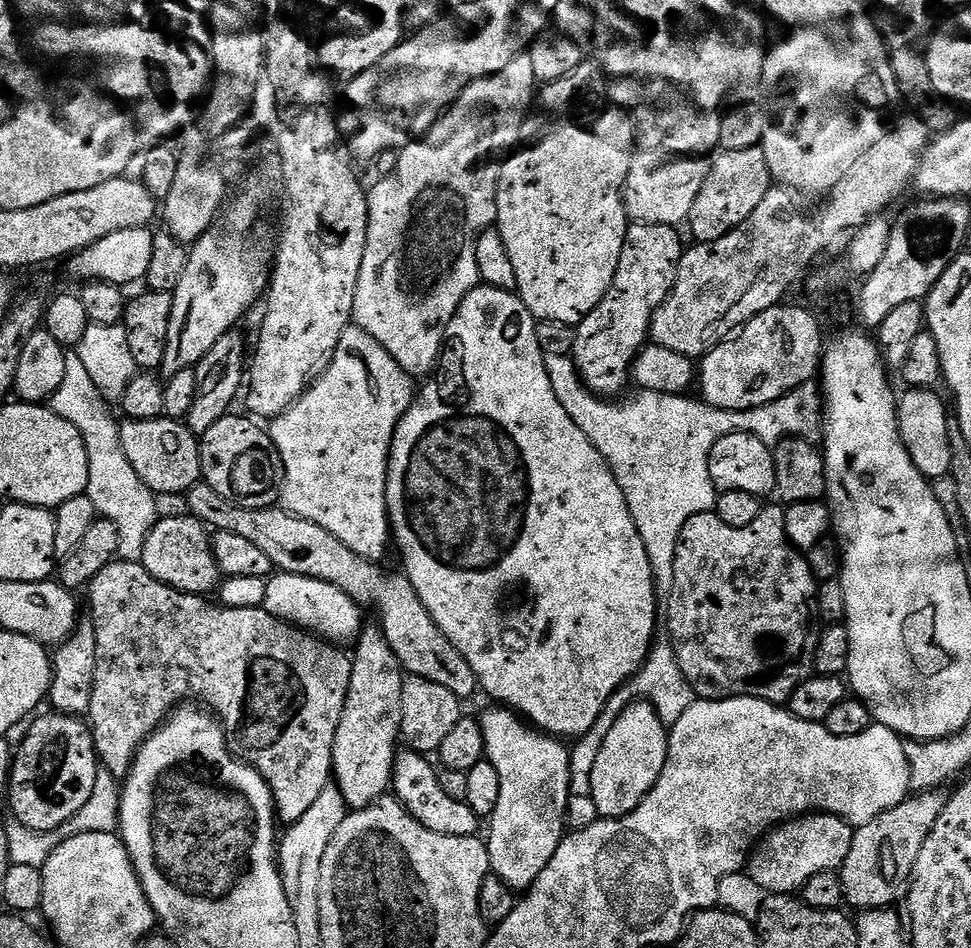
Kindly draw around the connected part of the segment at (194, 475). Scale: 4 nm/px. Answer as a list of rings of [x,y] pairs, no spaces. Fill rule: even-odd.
[[[161,418],[159,420],[125,419],[120,427],[120,442],[134,474],[153,494],[186,494],[195,484],[201,483],[202,462],[200,441],[189,430],[187,423]]]

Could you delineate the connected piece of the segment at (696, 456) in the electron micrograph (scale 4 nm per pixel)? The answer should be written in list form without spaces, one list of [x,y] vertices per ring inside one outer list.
[[[550,354],[544,357],[546,374],[550,374],[550,386],[554,386],[554,394],[558,402],[562,402],[562,410],[574,418],[574,426],[590,438],[590,442],[602,454],[614,474],[622,494],[626,498],[626,506],[630,506],[630,514],[634,518],[634,526],[638,526],[638,534],[642,534],[642,542],[646,546],[646,558],[650,558],[652,577],[656,579],[657,597],[667,597],[674,586],[674,550],[678,550],[678,534],[682,534],[682,526],[703,512],[713,511],[718,495],[710,478],[710,454],[714,446],[722,438],[732,432],[748,432],[756,436],[762,443],[775,446],[782,440],[812,440],[819,437],[824,422],[824,401],[819,383],[803,384],[790,394],[770,402],[766,406],[758,406],[754,410],[735,412],[722,410],[704,403],[699,398],[687,400],[687,395],[662,394],[661,392],[637,391],[637,396],[629,400],[609,402],[605,397],[597,396],[584,385],[580,371],[576,369],[576,361],[571,356]]]

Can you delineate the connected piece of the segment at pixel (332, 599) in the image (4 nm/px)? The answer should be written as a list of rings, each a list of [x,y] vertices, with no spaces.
[[[280,572],[267,581],[262,607],[285,624],[303,628],[313,636],[337,646],[344,646],[347,640],[355,641],[362,627],[360,605],[355,604],[346,594],[342,594],[338,586],[325,580],[295,576],[289,572]]]

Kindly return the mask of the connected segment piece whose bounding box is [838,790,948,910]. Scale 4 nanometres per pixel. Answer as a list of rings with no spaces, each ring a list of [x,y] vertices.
[[[943,791],[917,792],[870,822],[859,825],[852,834],[850,854],[846,854],[838,869],[844,904],[855,910],[892,908],[895,900],[907,893],[918,854],[922,854],[922,846],[947,804],[948,796]]]

